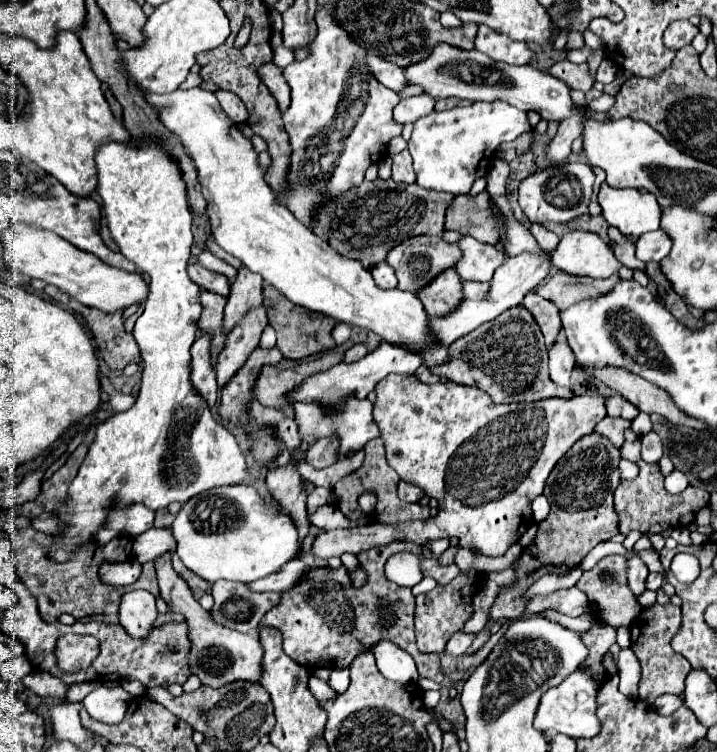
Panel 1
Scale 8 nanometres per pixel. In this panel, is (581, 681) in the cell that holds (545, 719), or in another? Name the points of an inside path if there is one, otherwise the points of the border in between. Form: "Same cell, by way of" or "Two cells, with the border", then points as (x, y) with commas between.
Same cell, by way of (570, 694)

